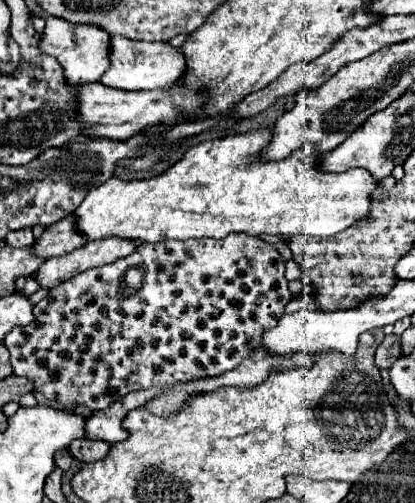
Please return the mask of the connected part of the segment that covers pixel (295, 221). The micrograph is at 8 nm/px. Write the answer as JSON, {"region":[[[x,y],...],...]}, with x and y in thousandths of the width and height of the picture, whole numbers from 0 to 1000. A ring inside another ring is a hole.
{"region":[[[655,256],[602,260],[583,268],[545,268],[535,276],[487,280],[458,292],[443,312],[419,324],[400,344],[337,356],[294,360],[260,356],[236,376],[222,376],[207,396],[183,412],[183,459],[212,479],[255,471],[289,471],[333,483],[381,483],[405,475],[492,475],[492,471],[545,471],[554,463],[593,467],[747,467],[747,471],[800,471],[853,443],[863,443],[892,416],[892,384],[911,372],[896,348],[877,336],[843,336],[834,344],[776,344],[761,328],[766,316],[747,296],[718,296],[680,320],[622,320],[631,292],[651,280]]]}

